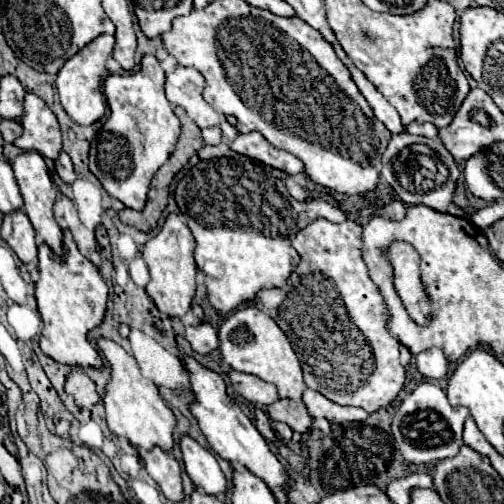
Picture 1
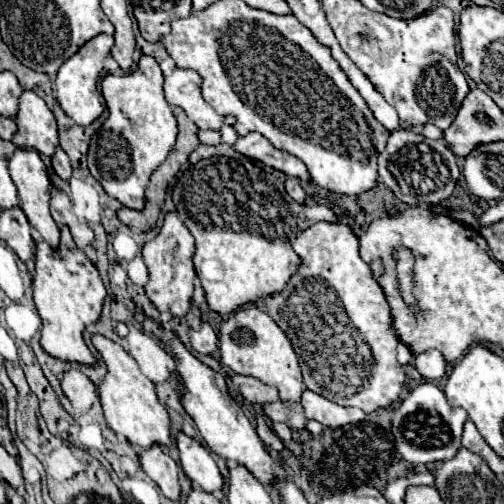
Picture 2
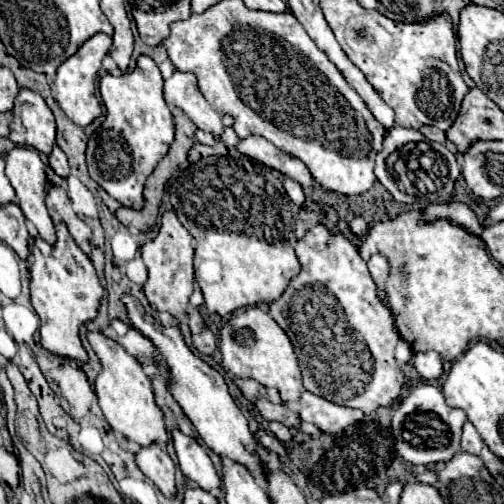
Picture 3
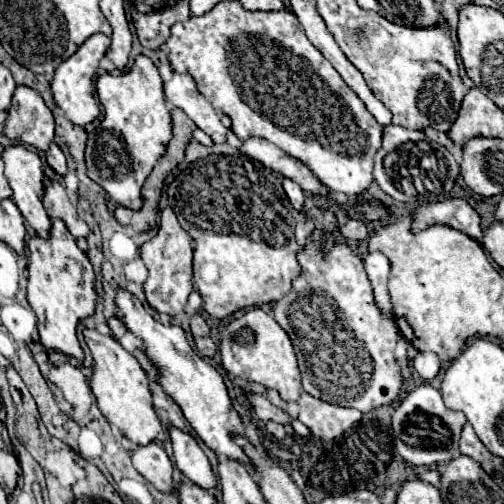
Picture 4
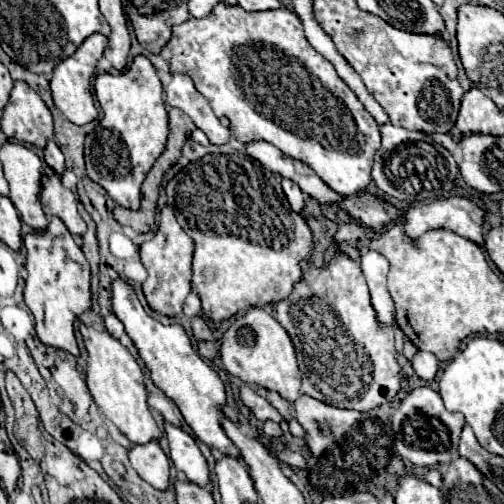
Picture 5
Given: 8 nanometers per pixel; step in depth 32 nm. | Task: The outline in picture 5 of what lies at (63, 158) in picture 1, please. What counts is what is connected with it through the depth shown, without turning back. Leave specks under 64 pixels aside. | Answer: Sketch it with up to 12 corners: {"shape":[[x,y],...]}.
{"shape":[[54,140],[46,142],[44,162],[64,172],[64,154]]}

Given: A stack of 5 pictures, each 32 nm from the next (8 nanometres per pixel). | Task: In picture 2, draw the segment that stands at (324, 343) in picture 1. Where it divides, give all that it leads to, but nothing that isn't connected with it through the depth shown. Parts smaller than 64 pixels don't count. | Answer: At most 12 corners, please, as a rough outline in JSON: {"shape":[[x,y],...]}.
{"shape":[[318,222],[266,312],[306,388],[366,414],[406,376],[356,230]]}

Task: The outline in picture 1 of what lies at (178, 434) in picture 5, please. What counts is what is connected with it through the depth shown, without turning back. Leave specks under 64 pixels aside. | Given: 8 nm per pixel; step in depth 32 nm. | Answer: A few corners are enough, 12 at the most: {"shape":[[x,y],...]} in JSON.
{"shape":[[180,436],[186,474],[214,496],[228,482],[216,458],[190,436]]}

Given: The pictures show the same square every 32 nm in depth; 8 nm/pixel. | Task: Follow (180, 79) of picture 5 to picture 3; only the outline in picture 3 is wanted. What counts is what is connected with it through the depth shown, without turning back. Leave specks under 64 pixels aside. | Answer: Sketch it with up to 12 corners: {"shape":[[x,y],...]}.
{"shape":[[174,72],[164,98],[204,132],[222,138],[224,124],[204,100],[196,76]]}

